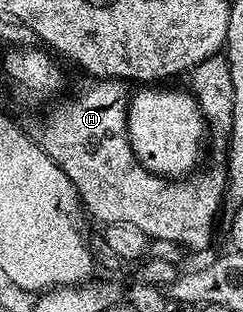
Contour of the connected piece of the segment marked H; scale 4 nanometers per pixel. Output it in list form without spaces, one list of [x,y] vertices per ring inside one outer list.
[[[91,78],[84,88],[76,90],[72,96],[64,95],[54,101],[51,113],[44,118],[39,129],[33,132],[34,139],[65,170],[73,182],[86,215],[100,220],[106,226],[113,222],[126,222],[137,226],[151,240],[164,240],[181,244],[188,250],[207,248],[215,236],[215,219],[220,219],[223,211],[223,195],[227,190],[226,167],[211,168],[208,172],[196,170],[182,178],[159,176],[148,172],[135,157],[127,137],[127,105],[129,103],[128,85],[121,80],[101,80]]]

